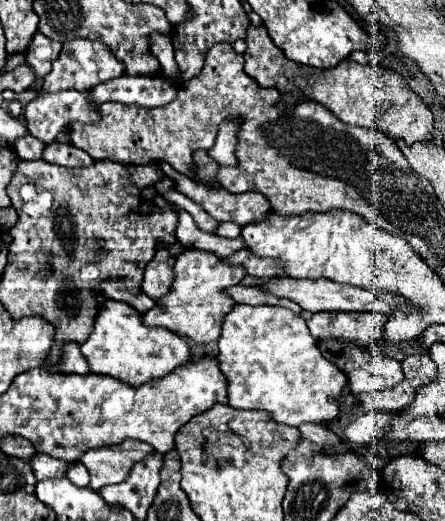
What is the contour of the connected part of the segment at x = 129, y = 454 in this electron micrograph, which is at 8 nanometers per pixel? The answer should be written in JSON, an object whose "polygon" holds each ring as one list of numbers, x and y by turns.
{"polygon":[[125,440,115,446,89,450,87,454,83,454,83,458,79,462,87,468,87,472,91,476,89,488,99,490,107,484,119,484,119,482,127,480,131,468,153,452,155,450,145,442]]}

